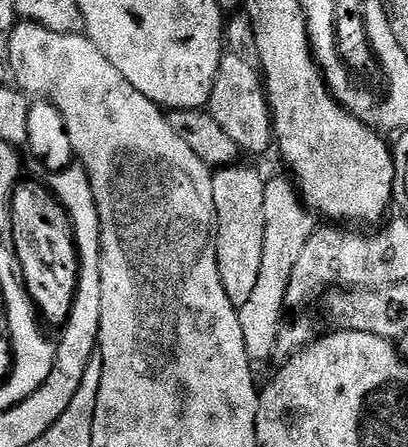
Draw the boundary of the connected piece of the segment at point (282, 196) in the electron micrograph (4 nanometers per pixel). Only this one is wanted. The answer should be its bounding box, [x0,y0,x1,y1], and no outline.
[237,178,319,362]

